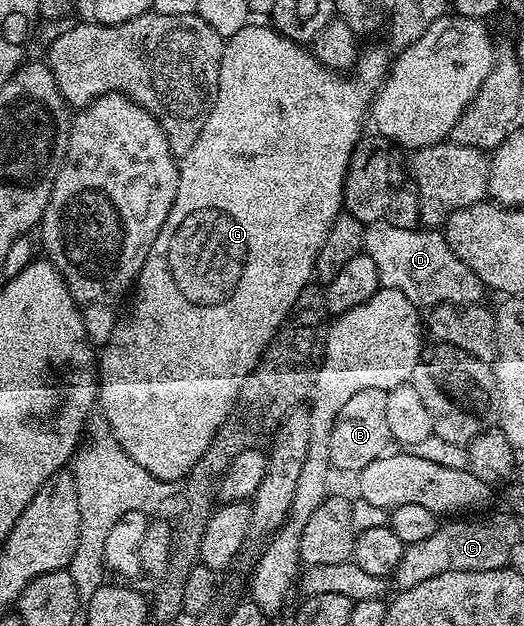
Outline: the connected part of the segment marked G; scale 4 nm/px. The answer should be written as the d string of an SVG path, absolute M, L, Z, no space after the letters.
M251 23L236 31L236 35L225 38L220 59L218 90L208 111L208 119L204 119L204 127L200 127L200 135L196 135L196 143L192 143L192 151L188 151L188 155L181 158L172 211L168 211L168 219L164 219L164 227L160 227L144 259L144 267L132 290L130 310L127 311L126 317L124 313L117 318L112 335L100 349L100 364L97 366L97 404L100 411L108 419L108 427L112 435L116 435L116 443L120 443L120 447L124 447L124 451L128 451L128 455L132 455L132 459L136 459L136 463L140 463L140 467L148 471L148 475L161 481L181 482L190 468L204 455L204 451L208 451L212 439L234 412L240 387L244 387L244 379L248 379L250 372L257 367L262 352L268 348L274 334L284 323L288 311L292 311L296 295L300 295L300 291L304 291L304 287L311 284L320 243L324 243L328 227L332 227L336 215L344 209L342 192L346 168L350 166L350 156L364 136L362 124L367 124L374 96L386 80L386 74L389 73L392 64L391 54L385 48L363 48L352 72L343 75L333 69L325 69L305 44L290 41L277 29L266 25Z

